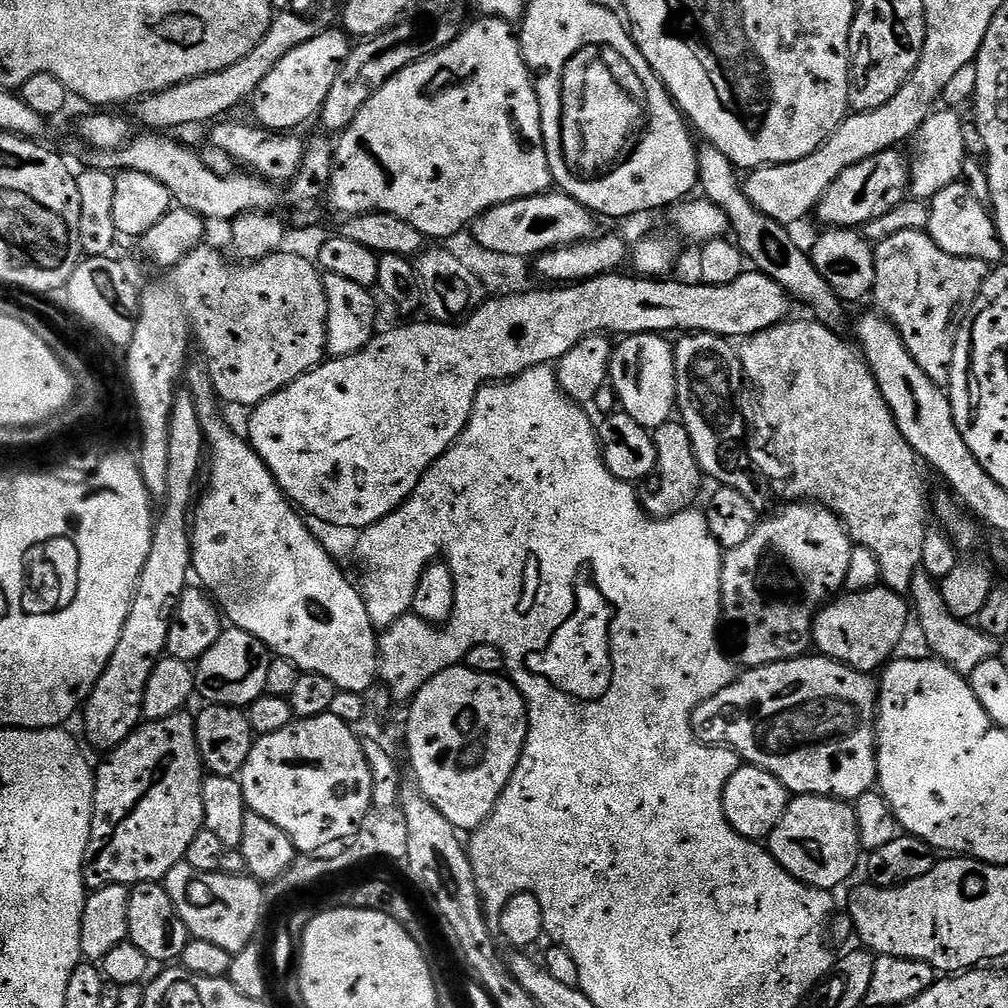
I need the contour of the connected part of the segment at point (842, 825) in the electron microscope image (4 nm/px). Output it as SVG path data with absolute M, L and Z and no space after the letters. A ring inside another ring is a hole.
M796 796L789 799L788 808L768 837L766 847L803 884L836 890L855 874L856 863L862 860L856 809L851 803L830 796Z

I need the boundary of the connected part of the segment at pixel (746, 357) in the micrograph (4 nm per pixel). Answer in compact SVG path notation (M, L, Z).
M792 318L775 324L758 334L743 337L738 344L747 383L756 387L760 412L776 431L780 456L792 471L792 481L785 486L783 499L825 504L843 520L859 547L874 550L882 566L883 587L901 594L911 593L916 573L922 568L922 542L926 542L930 527L921 461L898 430L863 355L855 347L852 349L840 332L832 332L825 324L807 319Z

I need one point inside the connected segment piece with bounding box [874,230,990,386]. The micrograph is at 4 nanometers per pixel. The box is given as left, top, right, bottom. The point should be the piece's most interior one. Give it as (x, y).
(923, 292)

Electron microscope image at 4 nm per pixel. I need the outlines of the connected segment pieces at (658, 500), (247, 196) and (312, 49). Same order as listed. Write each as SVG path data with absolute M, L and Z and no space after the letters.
M671 418L652 432L652 441L656 447L656 471L654 481L656 488L643 489L639 493L641 506L654 519L676 515L691 509L697 502L696 495L700 492L702 473L700 463L694 454L694 446L690 442L690 434L686 426L676 418Z
M133 135L131 142L112 152L93 151L91 167L113 174L121 170L150 174L150 178L158 178L158 182L162 182L162 186L170 190L173 201L179 207L189 208L208 222L212 220L231 222L238 216L254 211L271 213L275 209L272 207L280 200L275 183L262 180L255 174L245 174L240 170L236 170L233 176L219 176L198 153L191 152L186 145L179 144L176 140L171 140L168 137L171 135L146 135L150 136Z
M332 26L319 32L310 42L302 42L302 46L290 50L266 78L262 78L262 86L258 86L252 95L250 107L259 127L273 134L288 134L300 130L307 120L315 121L326 102L326 94L334 87L334 78L338 78L338 70L346 62L350 51L350 37L339 27Z

